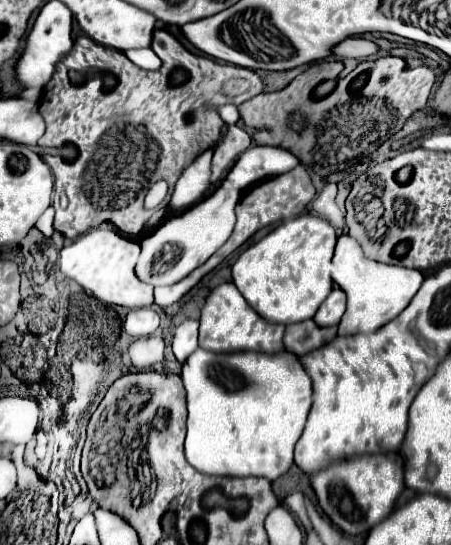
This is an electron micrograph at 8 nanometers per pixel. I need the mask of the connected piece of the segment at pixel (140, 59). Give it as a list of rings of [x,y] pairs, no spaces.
[[[131,49],[131,51],[125,51],[125,55],[141,69],[147,69],[147,71],[157,69],[157,55],[153,53],[153,49]]]

